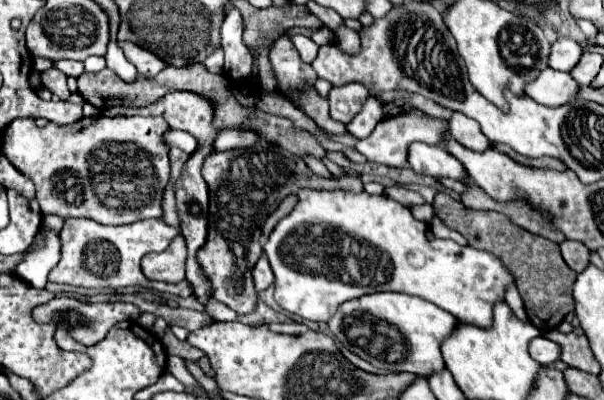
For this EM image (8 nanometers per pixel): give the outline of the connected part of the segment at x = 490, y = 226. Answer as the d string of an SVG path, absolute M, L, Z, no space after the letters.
M447 193L435 195L433 209L435 215L449 229L459 231L473 249L485 249L497 255L509 267L509 271L515 273L515 285L525 303L527 317L531 319L529 323L533 323L539 331L553 331L563 321L563 317L575 309L575 301L573 301L575 273L565 265L557 243L513 225L511 221L507 221L503 215L495 211L467 209L463 203L455 201Z

